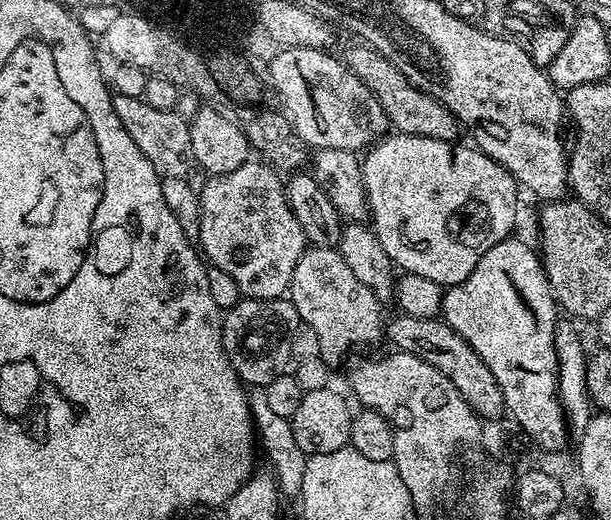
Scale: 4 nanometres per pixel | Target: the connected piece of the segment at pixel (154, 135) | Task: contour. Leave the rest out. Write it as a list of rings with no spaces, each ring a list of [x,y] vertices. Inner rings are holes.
[[[113,94],[112,104],[134,145],[138,145],[146,161],[154,165],[154,173],[158,173],[162,185],[162,197],[169,209],[181,217],[199,216],[206,173],[198,165],[198,157],[194,157],[194,145],[190,145],[189,120],[183,119],[175,109],[155,108],[143,97]]]

